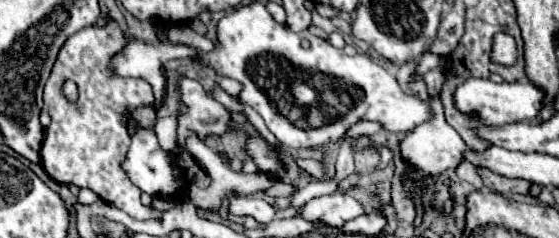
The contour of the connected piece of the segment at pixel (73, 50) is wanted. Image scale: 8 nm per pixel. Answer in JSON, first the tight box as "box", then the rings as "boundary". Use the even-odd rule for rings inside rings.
{"box":[41,21,163,221],"boundary":[[[115,21],[85,27],[65,41],[53,65],[51,77],[45,85],[43,101],[45,109],[51,115],[51,125],[47,127],[41,145],[41,167],[53,181],[87,187],[103,201],[113,203],[137,221],[161,219],[163,211],[141,205],[141,189],[133,185],[127,173],[121,169],[121,161],[125,159],[127,149],[131,145],[123,111],[133,111],[135,107],[153,103],[153,91],[147,81],[115,77],[109,69],[109,59],[119,53],[125,43],[127,39]],[[65,79],[77,83],[77,103],[69,103],[61,95],[61,83]]]}

